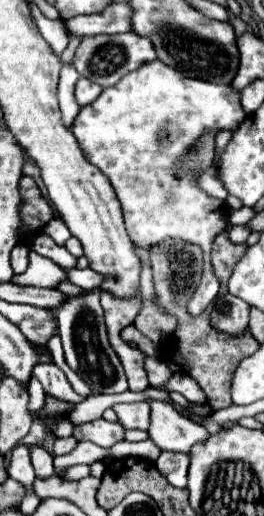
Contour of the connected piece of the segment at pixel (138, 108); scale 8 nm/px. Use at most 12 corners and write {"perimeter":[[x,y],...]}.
{"perimeter":[[160,59],[82,107],[72,129],[112,181],[126,231],[202,247],[188,303],[218,295],[220,199],[172,163],[246,117],[230,85]]}

